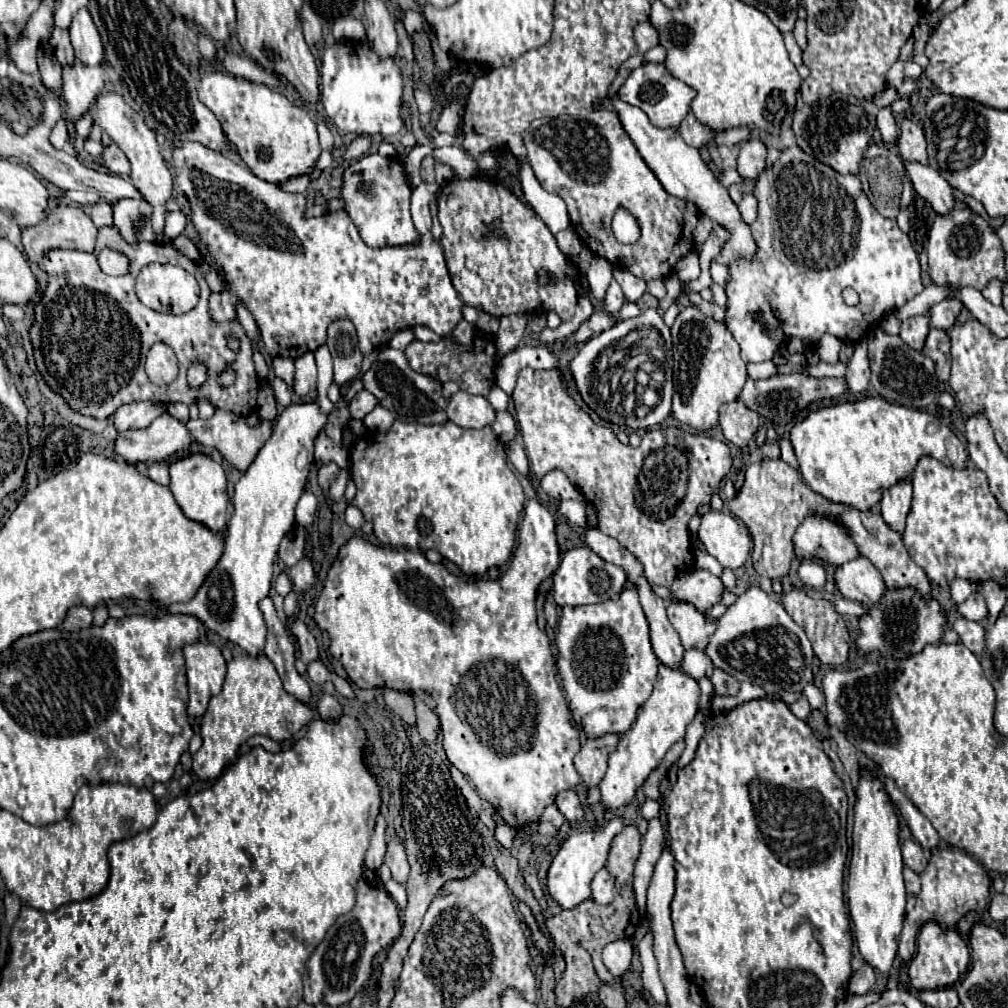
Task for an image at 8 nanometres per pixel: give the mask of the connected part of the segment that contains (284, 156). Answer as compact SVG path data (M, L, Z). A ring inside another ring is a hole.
M223 71L201 77L197 93L199 101L217 115L227 139L259 179L277 185L289 177L311 173L315 167L321 153L315 123L303 107L291 103L285 95Z

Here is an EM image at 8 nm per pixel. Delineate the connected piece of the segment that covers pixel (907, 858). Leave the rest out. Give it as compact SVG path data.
M905 839L901 843L901 851L903 851L903 863L913 869L915 873L921 873L927 865L927 859L923 855L923 849L921 845L915 841L915 839Z

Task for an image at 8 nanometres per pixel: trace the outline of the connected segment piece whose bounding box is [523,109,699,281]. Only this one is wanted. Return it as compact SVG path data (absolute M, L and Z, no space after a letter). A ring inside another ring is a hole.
M597 109L587 117L559 115L559 117L537 119L523 133L523 143L527 147L527 159L535 171L537 181L545 191L557 193L565 201L575 231L585 241L585 247L591 249L597 257L607 259L615 267L629 269L633 275L637 275L643 281L651 281L651 279L667 277L673 271L673 265L693 249L693 229L699 217L697 207L689 201L669 195L661 187L653 171L641 159L629 135L625 133L617 111ZM621 207L627 209L639 221L641 235L637 243L631 245L619 243L611 231L611 219L615 211Z

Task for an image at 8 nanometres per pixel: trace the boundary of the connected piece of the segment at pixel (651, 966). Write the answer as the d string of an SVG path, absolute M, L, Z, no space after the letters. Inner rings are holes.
M647 933L647 937L639 943L639 953L641 953L641 963L643 963L643 987L645 991L651 993L651 997L659 1003L659 1005L667 1005L667 995L663 989L663 983L659 979L657 973L657 961L651 949L651 933Z

